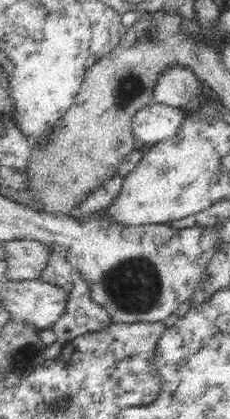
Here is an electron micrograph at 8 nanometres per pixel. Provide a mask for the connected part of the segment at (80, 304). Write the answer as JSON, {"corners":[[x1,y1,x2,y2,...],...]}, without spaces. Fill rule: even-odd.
{"corners":[[53,249,49,250,50,256,45,269,42,271,41,281,63,288,67,292,67,307,63,311,64,315,59,317,59,320,50,327,55,332,61,345,65,345,68,341,74,340,83,334,98,332,110,326,113,323,111,316,102,305,91,299,92,291,89,289,87,282,81,277,81,274,69,263,67,258]]}

